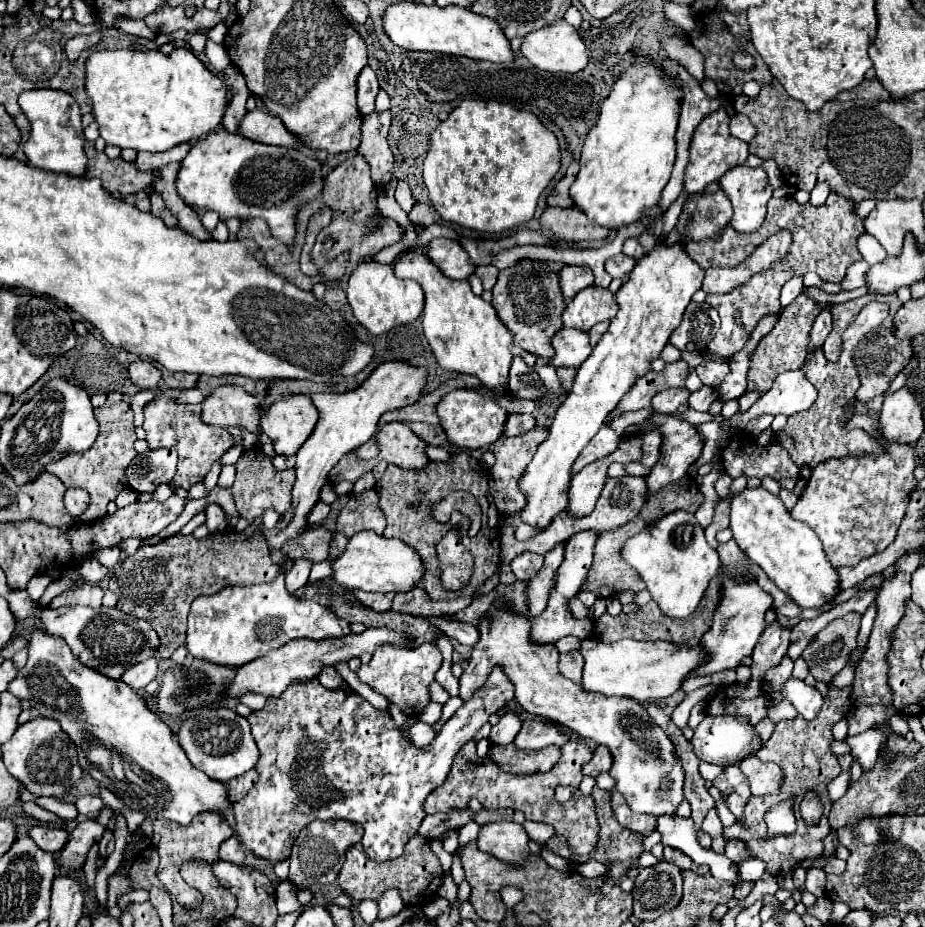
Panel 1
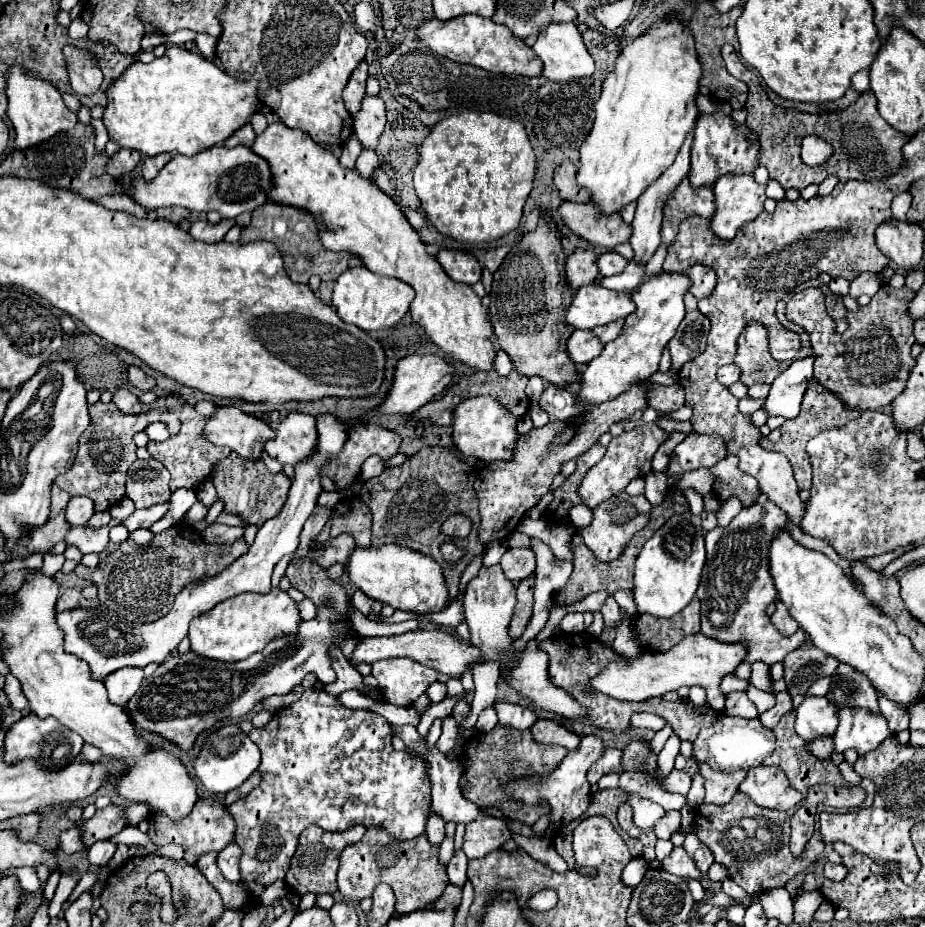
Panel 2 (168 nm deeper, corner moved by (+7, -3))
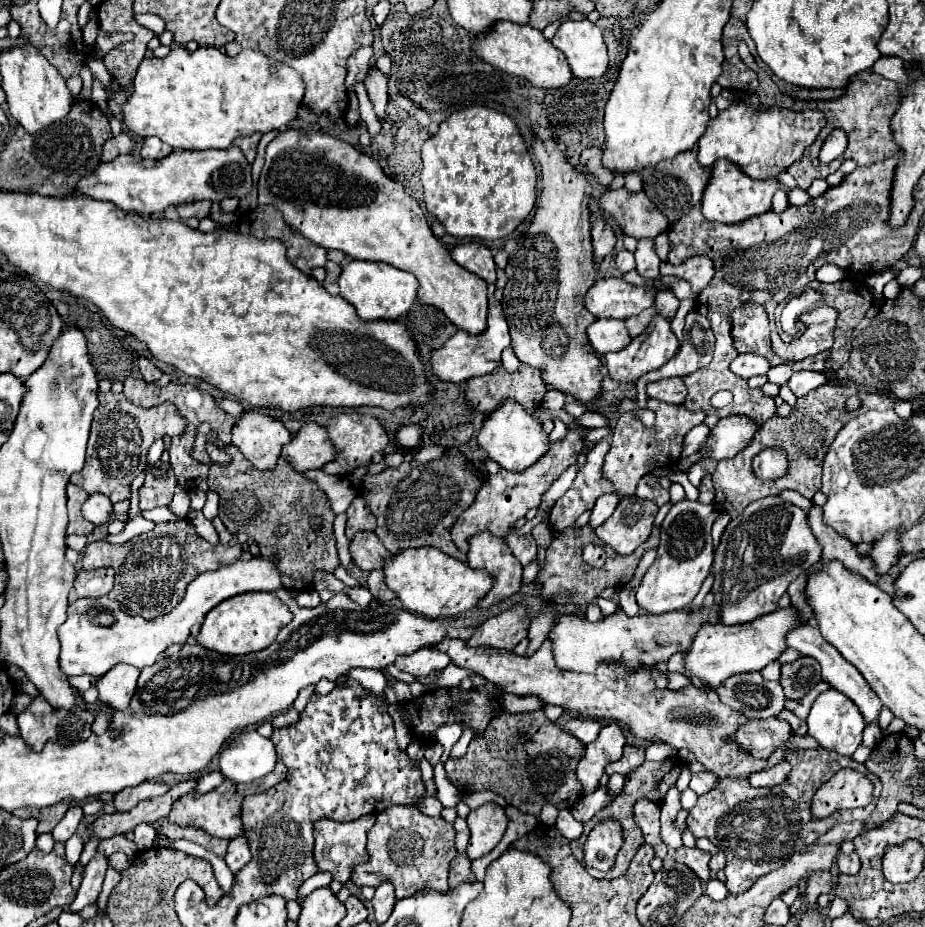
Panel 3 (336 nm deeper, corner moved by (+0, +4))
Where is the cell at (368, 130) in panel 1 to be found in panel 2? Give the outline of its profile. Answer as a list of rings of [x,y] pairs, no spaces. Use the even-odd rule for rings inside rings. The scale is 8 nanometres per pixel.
[[[364,95],[360,111],[354,115],[354,133],[364,149],[374,149],[386,125],[384,101],[378,95]]]

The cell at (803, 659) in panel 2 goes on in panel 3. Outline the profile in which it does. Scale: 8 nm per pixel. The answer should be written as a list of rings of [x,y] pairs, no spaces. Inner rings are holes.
[[[803,656],[791,664],[781,666],[781,684],[785,690],[785,698],[799,700],[819,682],[821,682],[821,668],[809,656]]]

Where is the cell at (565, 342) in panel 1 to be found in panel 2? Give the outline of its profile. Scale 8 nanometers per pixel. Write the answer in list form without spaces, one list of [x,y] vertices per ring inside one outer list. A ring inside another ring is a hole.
[[[576,329],[568,339],[568,353],[574,363],[590,363],[596,355],[600,355],[602,349],[604,343],[600,343],[592,331]]]

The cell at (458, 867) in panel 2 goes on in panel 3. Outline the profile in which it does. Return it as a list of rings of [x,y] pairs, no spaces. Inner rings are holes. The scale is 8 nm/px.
[[[463,818],[455,820],[455,830],[457,830],[457,838],[455,838],[457,852],[465,854],[467,852],[467,844],[469,844],[469,828],[467,828],[467,824],[465,824]]]

